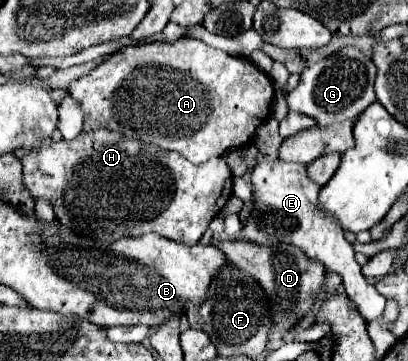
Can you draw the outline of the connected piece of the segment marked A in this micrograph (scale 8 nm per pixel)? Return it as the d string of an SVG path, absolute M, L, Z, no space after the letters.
M181 38L173 44L155 42L121 48L119 52L111 54L109 60L93 68L93 72L73 80L67 90L75 102L79 102L85 114L83 132L103 126L123 134L125 138L135 138L169 152L179 152L193 164L205 164L213 156L245 147L255 136L257 128L271 114L271 102L275 96L269 76L249 60L229 56L223 50L211 48L205 42L193 38Z

